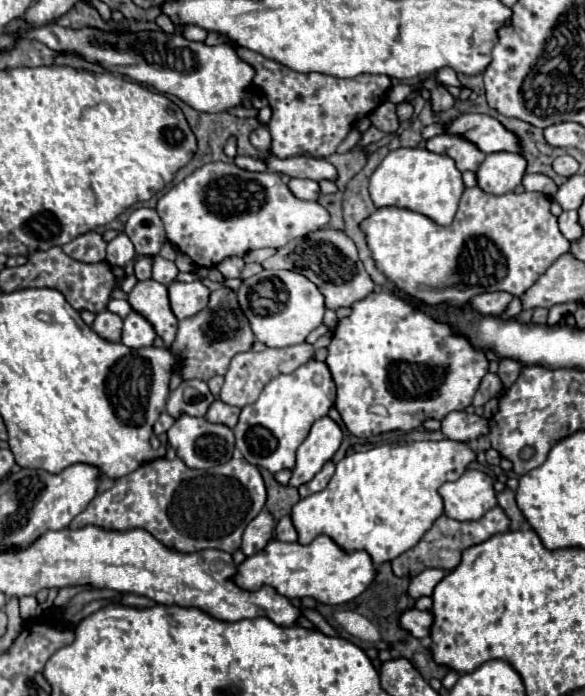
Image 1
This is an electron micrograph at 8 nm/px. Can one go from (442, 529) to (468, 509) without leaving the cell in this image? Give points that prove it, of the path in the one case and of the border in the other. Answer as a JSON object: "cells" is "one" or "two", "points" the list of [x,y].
{"cells":"two","points":[[443,514],[446,514],[450,519],[458,521],[475,521],[481,519],[490,509],[497,506]]}

